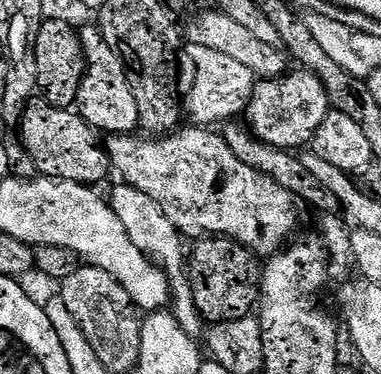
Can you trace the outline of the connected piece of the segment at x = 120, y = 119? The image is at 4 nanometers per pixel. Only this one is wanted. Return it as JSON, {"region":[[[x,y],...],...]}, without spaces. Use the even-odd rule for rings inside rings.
{"region":[[[96,26],[81,27],[79,31],[81,44],[85,50],[85,76],[77,94],[79,114],[91,124],[94,131],[109,135],[131,135],[140,128],[139,105],[135,105],[135,93],[131,93],[131,85],[127,81],[127,73],[123,61],[103,41],[100,30]]]}

